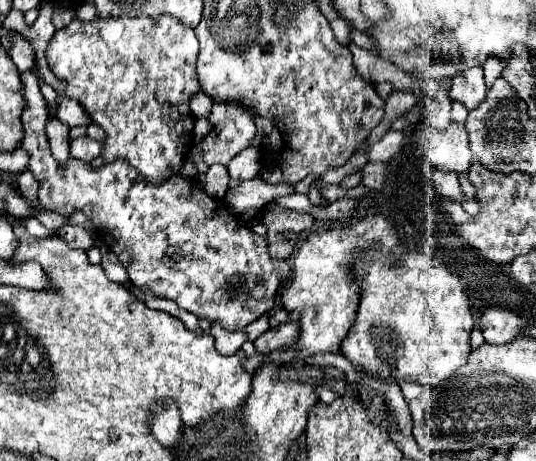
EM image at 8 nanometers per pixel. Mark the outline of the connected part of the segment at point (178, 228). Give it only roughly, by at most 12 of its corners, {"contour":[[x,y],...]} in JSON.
{"contour":[[22,74],[38,210],[84,212],[132,284],[230,332],[288,262],[178,174],[142,182],[48,148]]}

